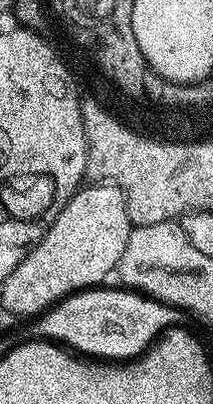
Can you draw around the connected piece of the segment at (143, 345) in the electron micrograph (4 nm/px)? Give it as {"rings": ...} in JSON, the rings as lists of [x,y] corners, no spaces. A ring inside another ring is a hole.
{"rings":[[[89,288],[61,299],[38,320],[41,320],[38,324],[39,335],[86,356],[128,360],[141,355],[160,334],[177,325],[179,318],[182,318],[175,307],[147,295],[123,289],[104,289]]]}

